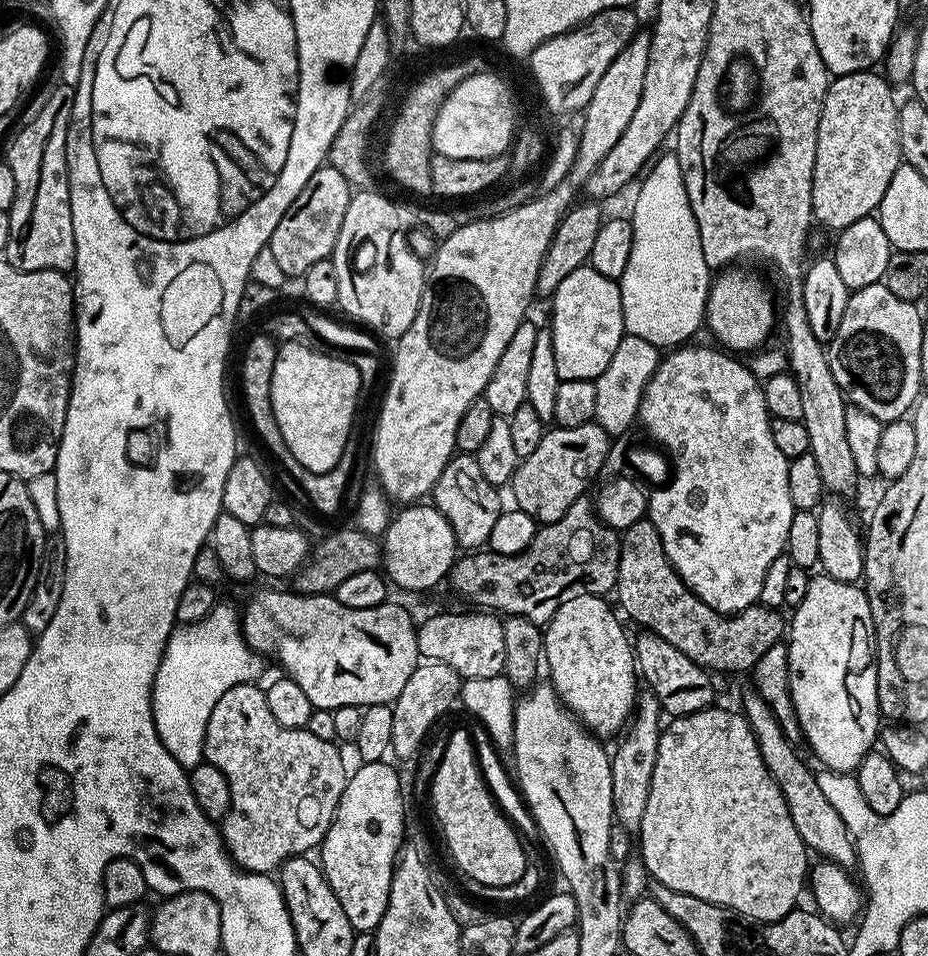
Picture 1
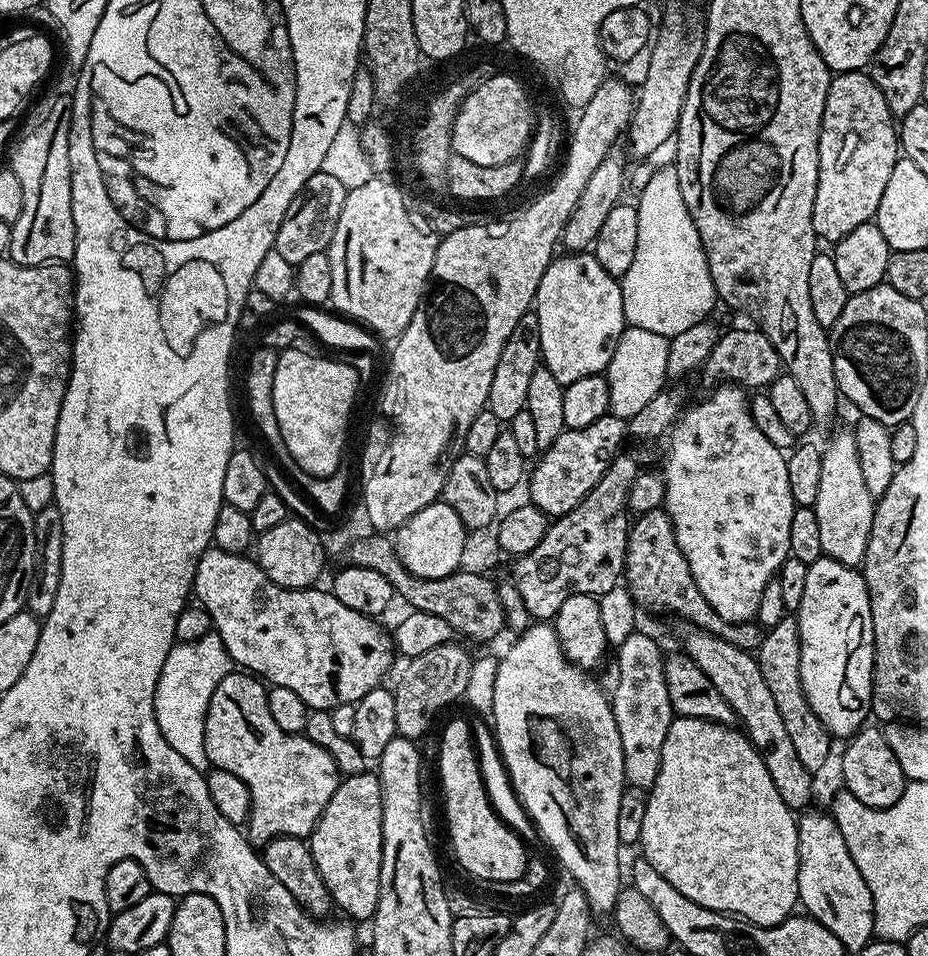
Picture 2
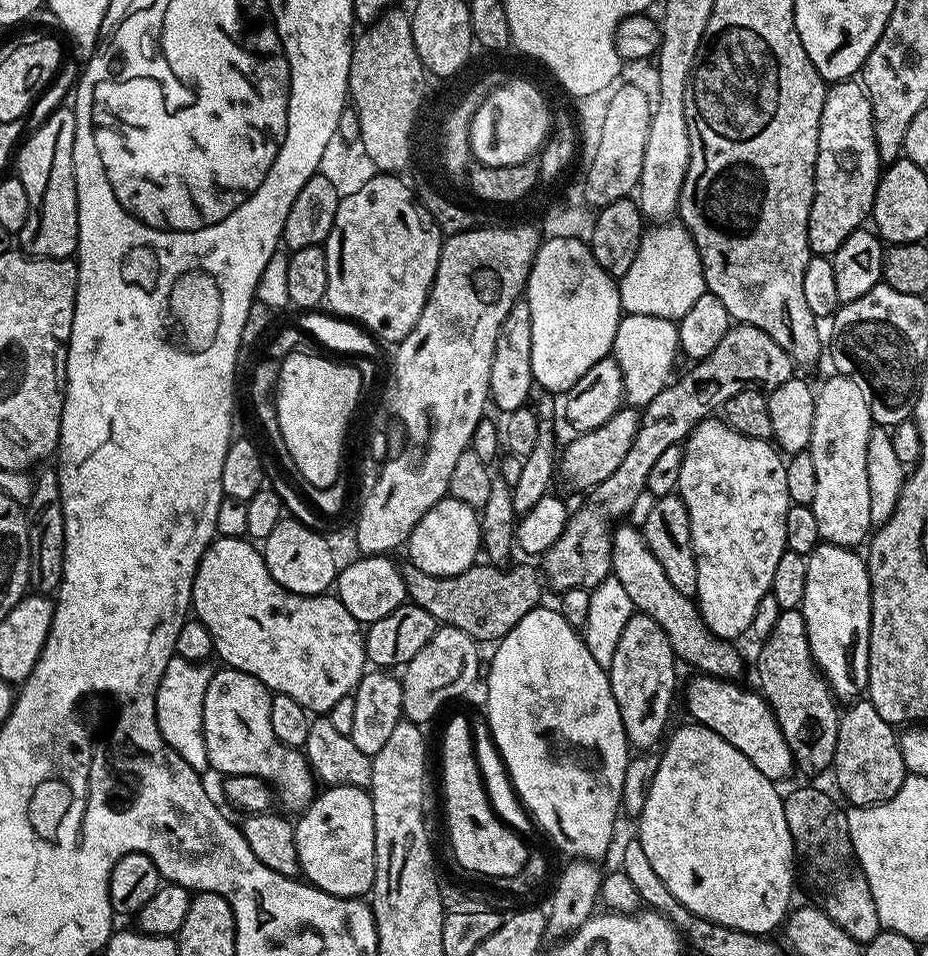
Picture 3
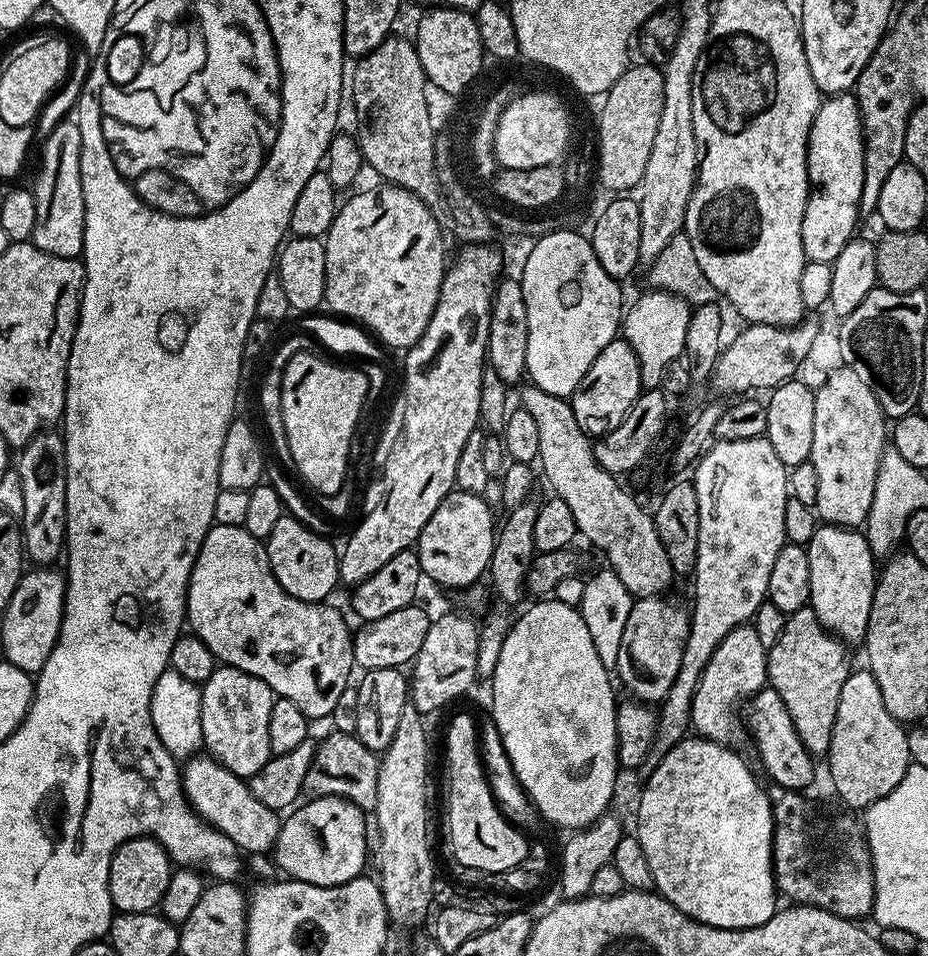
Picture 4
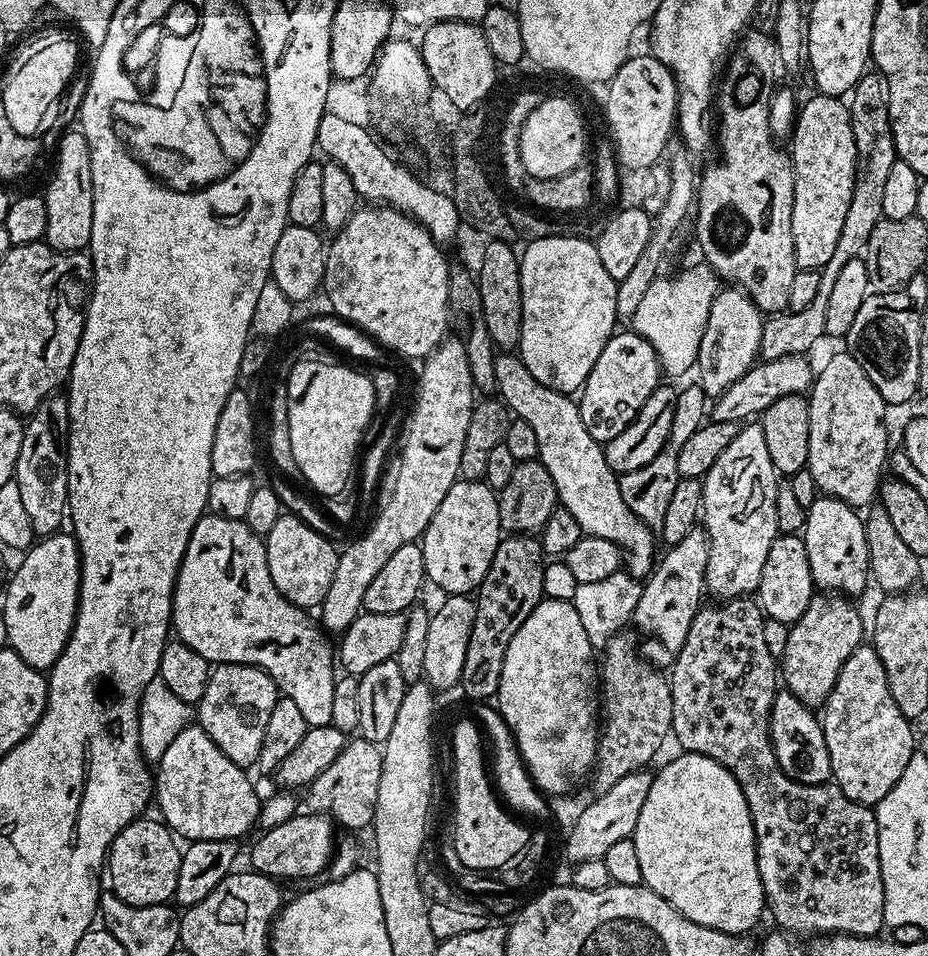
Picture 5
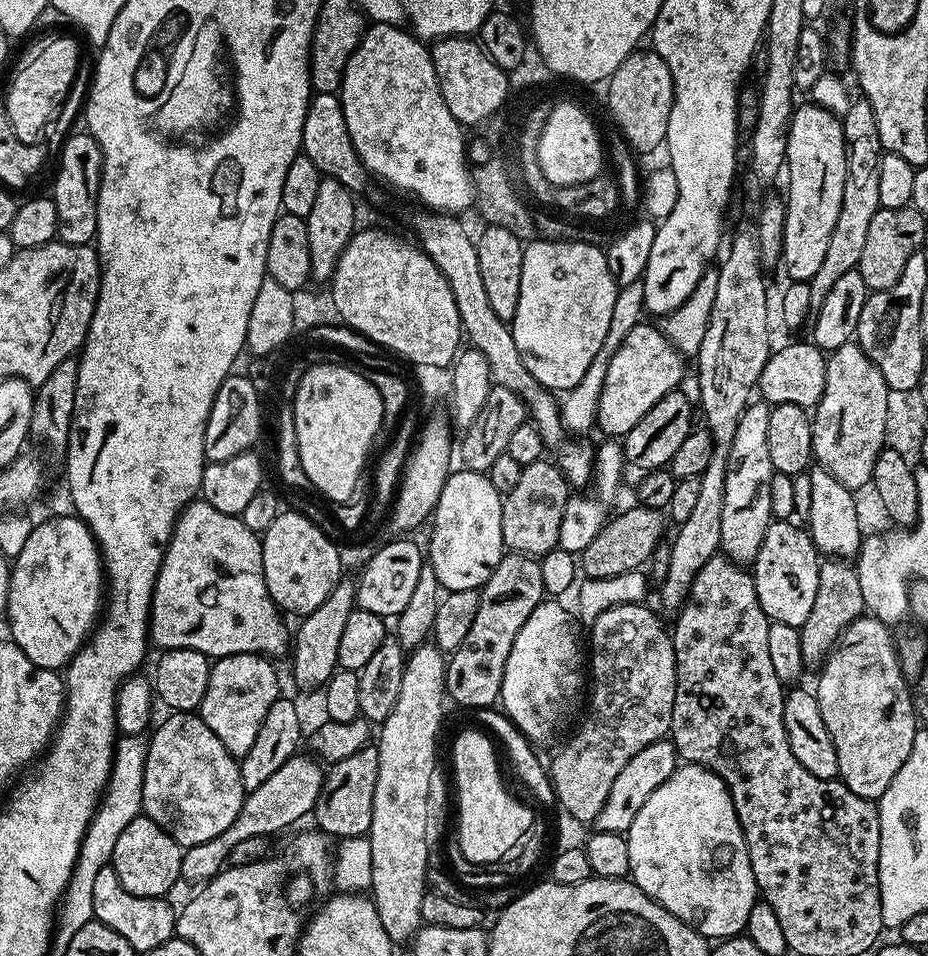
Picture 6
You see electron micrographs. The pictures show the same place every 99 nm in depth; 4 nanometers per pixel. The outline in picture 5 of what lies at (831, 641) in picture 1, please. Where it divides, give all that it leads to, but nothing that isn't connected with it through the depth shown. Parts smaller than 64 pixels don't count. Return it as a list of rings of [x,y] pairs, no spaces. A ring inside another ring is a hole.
[[[821,495],[806,509],[802,539],[806,558],[810,558],[812,583],[817,589],[856,598],[869,587],[867,530],[857,509],[833,496]]]

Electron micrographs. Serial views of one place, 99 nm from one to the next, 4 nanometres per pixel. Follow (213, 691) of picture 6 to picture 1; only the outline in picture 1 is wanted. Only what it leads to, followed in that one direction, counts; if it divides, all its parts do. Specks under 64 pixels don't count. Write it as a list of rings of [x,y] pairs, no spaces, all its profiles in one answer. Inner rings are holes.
[[[239,684],[218,698],[218,706],[210,710],[210,722],[206,722],[204,760],[218,766],[226,774],[226,782],[230,782],[232,809],[222,821],[222,835],[233,864],[245,872],[272,874],[291,856],[319,849],[338,810],[342,790],[348,785],[350,768],[344,765],[344,756],[335,743],[314,738],[307,728],[278,726],[274,714],[270,714],[270,706],[266,706],[266,691],[258,685]]]

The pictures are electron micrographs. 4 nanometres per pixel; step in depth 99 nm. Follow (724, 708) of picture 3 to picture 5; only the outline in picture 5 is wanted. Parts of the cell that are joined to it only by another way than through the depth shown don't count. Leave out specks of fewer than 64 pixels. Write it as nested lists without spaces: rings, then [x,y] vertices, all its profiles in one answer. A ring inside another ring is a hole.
[[[777,691],[768,725],[778,766],[782,766],[782,770],[790,779],[803,784],[827,784],[832,780],[830,750],[826,750],[824,725],[813,709],[807,708],[801,700],[794,698],[792,692]]]

